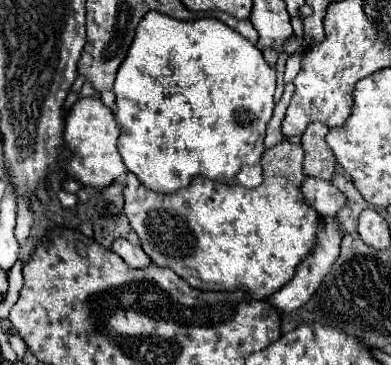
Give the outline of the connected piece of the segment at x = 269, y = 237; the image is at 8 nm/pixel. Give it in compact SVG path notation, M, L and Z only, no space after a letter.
M284 140L262 154L264 182L258 188L226 186L196 176L188 188L176 190L172 194L156 194L148 190L132 172L128 172L124 188L124 212L142 242L142 250L146 250L156 266L172 268L196 290L244 290L248 298L264 300L286 286L292 280L298 264L316 248L320 216L304 202L304 196L300 194L300 186L304 184L306 176L302 160L304 148Z

